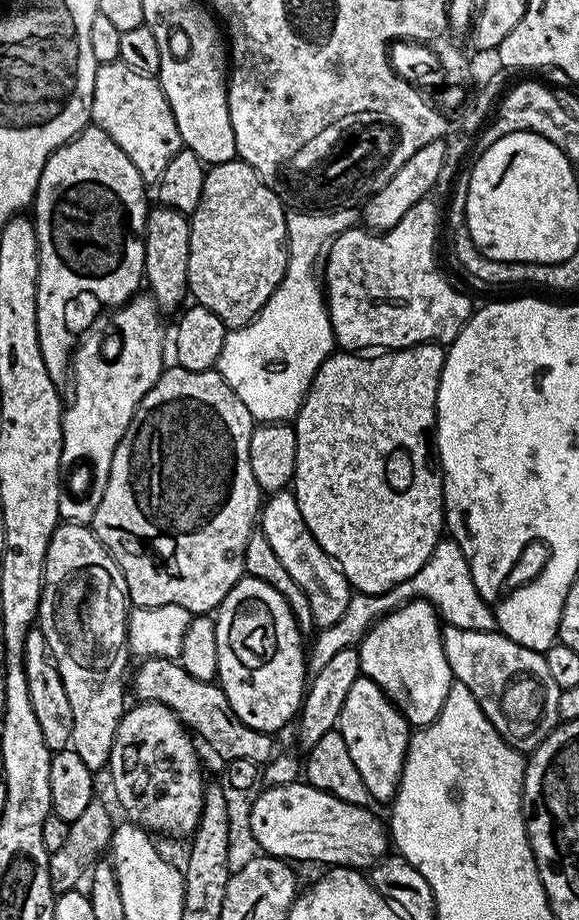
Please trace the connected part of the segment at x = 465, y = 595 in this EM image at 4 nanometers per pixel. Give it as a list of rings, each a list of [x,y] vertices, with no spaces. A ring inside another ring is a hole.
[[[442,538],[434,546],[430,558],[406,582],[394,586],[389,592],[382,594],[366,594],[363,590],[357,591],[350,598],[350,606],[342,613],[342,618],[334,622],[334,626],[326,626],[315,633],[316,641],[311,641],[310,651],[306,656],[306,664],[313,673],[322,670],[326,662],[330,662],[333,652],[346,650],[350,642],[359,641],[361,635],[368,631],[376,621],[388,615],[393,608],[415,599],[429,601],[436,609],[441,621],[454,628],[469,628],[491,632],[496,628],[496,614],[490,607],[489,601],[478,594],[478,586],[474,586],[474,578],[470,574],[470,566],[466,562],[466,554],[458,546],[458,542],[451,538]]]

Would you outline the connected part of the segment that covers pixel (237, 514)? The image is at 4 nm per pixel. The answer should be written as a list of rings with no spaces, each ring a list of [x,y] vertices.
[[[179,366],[165,367],[163,374],[154,382],[154,386],[144,395],[126,434],[122,434],[122,442],[118,442],[118,450],[114,450],[114,462],[110,462],[110,478],[106,482],[106,490],[102,494],[102,502],[98,506],[98,514],[94,514],[91,529],[104,544],[104,549],[114,558],[114,562],[122,570],[128,587],[128,599],[135,607],[146,606],[186,606],[193,614],[212,614],[230,594],[233,586],[245,575],[244,555],[246,542],[258,524],[262,507],[262,493],[258,482],[254,482],[254,470],[250,470],[250,434],[254,421],[250,410],[242,406],[242,398],[230,390],[230,386],[220,377],[219,371],[199,372],[186,370]]]

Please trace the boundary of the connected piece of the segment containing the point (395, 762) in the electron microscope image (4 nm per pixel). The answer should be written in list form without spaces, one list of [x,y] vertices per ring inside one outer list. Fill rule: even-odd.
[[[361,678],[350,686],[350,694],[346,694],[346,702],[342,702],[338,730],[342,738],[346,738],[346,750],[350,750],[350,758],[354,766],[358,766],[358,774],[362,774],[362,782],[366,782],[366,790],[370,790],[372,800],[391,801],[400,784],[408,753],[410,725],[407,718],[374,681]]]

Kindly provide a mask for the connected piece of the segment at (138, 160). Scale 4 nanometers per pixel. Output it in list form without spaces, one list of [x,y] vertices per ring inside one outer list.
[[[119,62],[97,67],[90,120],[122,146],[122,154],[134,162],[134,170],[138,170],[148,186],[155,185],[162,174],[166,174],[166,166],[170,166],[174,154],[178,154],[182,147],[178,122],[174,122],[174,114],[159,79],[138,74],[138,70],[130,70],[130,66]]]

